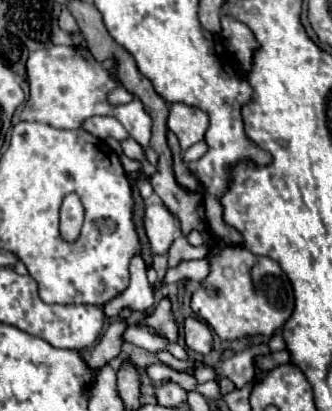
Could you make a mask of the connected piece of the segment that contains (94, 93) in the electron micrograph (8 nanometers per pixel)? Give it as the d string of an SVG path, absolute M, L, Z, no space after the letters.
M55 45L49 49L39 49L27 59L27 79L29 79L29 99L21 111L23 121L47 123L55 129L79 129L79 125L93 115L113 115L145 147L147 161L155 165L155 151L149 149L151 137L151 117L145 113L141 103L127 103L121 107L111 107L107 103L107 91L117 85L111 77L113 61L95 61L91 53L83 47L65 47Z

